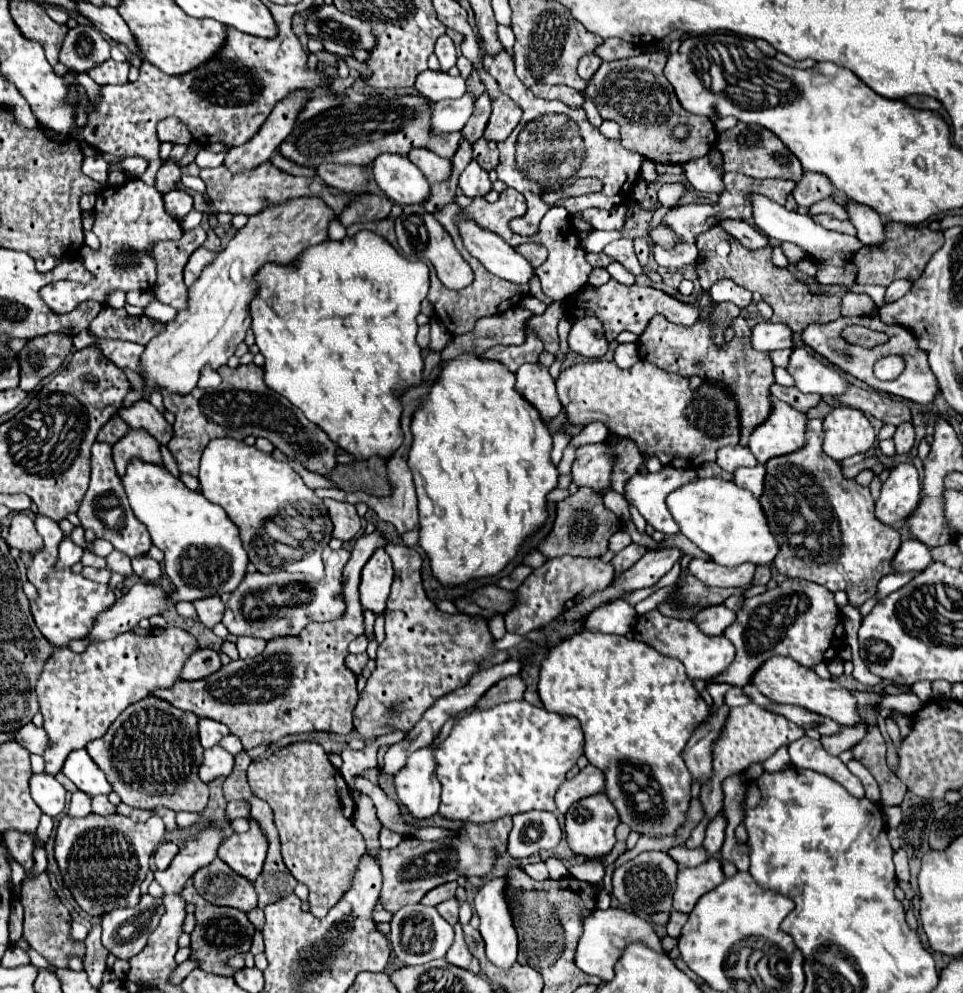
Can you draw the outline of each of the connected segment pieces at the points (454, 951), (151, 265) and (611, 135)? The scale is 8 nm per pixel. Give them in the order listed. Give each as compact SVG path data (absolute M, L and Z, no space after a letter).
M456 925L454 931L456 931L456 941L454 941L454 947L448 949L446 961L448 961L448 963L454 963L456 967L462 967L462 969L466 969L466 971L474 971L474 973L478 975L478 973L480 973L480 965L478 965L478 961L472 957L472 953L468 951L468 947L466 947L466 943L464 943L464 937L462 937L460 925Z
M128 179L128 183L120 187L106 187L98 193L96 205L94 205L94 235L100 241L100 249L92 249L88 245L82 245L80 257L82 265L94 273L94 281L88 285L70 283L68 291L64 293L50 293L42 295L46 301L50 299L54 313L60 313L62 307L76 307L82 301L98 301L104 303L110 291L148 291L156 283L156 261L152 257L152 249L160 241L176 241L182 235L182 227L178 227L178 221L172 219L162 203L162 195L154 189L144 185L140 179Z
M602 121L602 125L600 125L600 133L606 135L608 139L620 141L619 125L615 121Z

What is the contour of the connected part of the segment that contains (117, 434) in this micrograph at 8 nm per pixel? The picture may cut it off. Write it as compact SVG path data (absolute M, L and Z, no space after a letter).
M114 415L114 417L110 417L108 419L108 423L100 429L100 433L98 433L98 441L106 441L106 443L116 443L122 435L126 435L126 431L128 431L128 425L122 421L122 419L118 419L118 415Z

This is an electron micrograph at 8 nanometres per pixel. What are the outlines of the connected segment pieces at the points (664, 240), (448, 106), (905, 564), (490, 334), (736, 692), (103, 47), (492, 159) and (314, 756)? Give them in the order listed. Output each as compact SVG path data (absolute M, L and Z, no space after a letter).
M662 224L653 228L649 232L649 235L654 242L660 244L664 248L667 247L668 244L672 243L674 240L677 240L672 230L669 227L666 227L666 225Z
M466 91L460 99L444 99L434 103L434 113L432 113L432 131L442 133L442 131L460 131L466 121L470 119L474 111L476 97Z
M918 539L902 541L900 549L892 559L894 571L922 571L932 563L928 547Z
M522 307L508 309L506 313L482 317L476 321L476 327L470 333L454 337L444 351L440 353L442 359L454 359L460 355L460 351L476 351L490 349L494 345L520 345L524 337L524 323L532 317L530 311Z
M730 689L730 691L724 695L724 703L726 703L728 707L738 707L738 705L750 703L750 699L748 699L740 689Z
M76 25L68 31L58 59L62 65L86 73L92 65L110 59L110 43L94 25Z
M478 139L474 145L474 161L478 161L478 165L486 171L494 169L498 165L498 149L494 141L486 141L486 139Z
M314 741L292 743L272 753L266 759L252 761L248 767L248 783L254 795L258 799L264 799L274 811L274 825L278 827L278 835L280 835L282 859L290 869L290 873L296 877L296 881L304 883L310 889L310 897L308 897L310 911L316 917L326 917L330 907L334 907L350 887L354 867L358 865L358 859L366 851L366 841L352 821L356 805L350 787L346 785L340 771L330 763L326 751Z

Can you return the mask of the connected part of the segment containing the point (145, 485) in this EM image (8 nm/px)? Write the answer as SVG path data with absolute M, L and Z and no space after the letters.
M132 459L126 465L122 485L136 519L146 525L152 543L166 553L164 569L176 587L178 599L194 601L222 595L240 585L248 555L242 547L238 527L234 527L222 507L210 503L200 491L188 489L164 465L142 463L142 459Z

